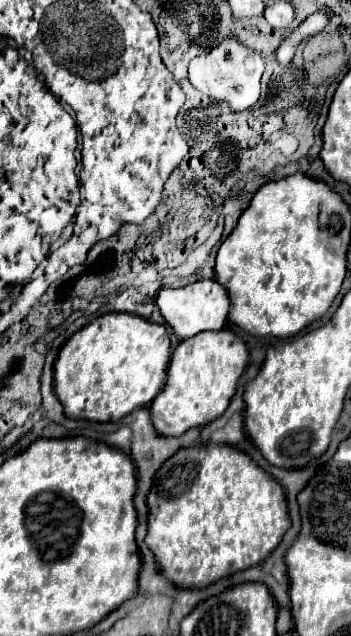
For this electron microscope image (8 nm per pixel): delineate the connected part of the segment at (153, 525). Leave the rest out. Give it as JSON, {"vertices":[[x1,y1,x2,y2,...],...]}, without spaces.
{"vertices":[[205,444,205,446,193,446,193,448,179,450,155,474,151,492,147,496,147,504,149,504,149,522,147,522,145,544,155,554,157,564,161,566,163,576,167,580,171,580,179,588,205,588,205,586,217,582,219,578,225,578,229,574,235,574,235,572,241,572,245,568,261,564,283,542,283,536,291,528,291,518,289,518,289,508,287,508,287,498,285,498,283,486,273,476,269,476,267,472,263,472,245,452,241,452,241,450,237,450,235,446,229,446,229,444]]}

